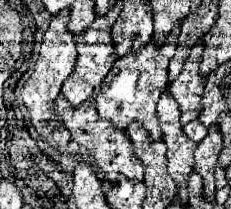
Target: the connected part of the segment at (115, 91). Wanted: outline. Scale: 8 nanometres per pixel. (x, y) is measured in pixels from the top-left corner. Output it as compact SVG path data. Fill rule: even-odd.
M150 41L140 53L128 53L114 61L110 73L104 77L100 93L96 97L96 111L100 119L108 119L114 127L124 131L132 121L140 121L152 139L162 139L160 123L156 117L156 103L168 85L168 63L162 61L162 53Z

